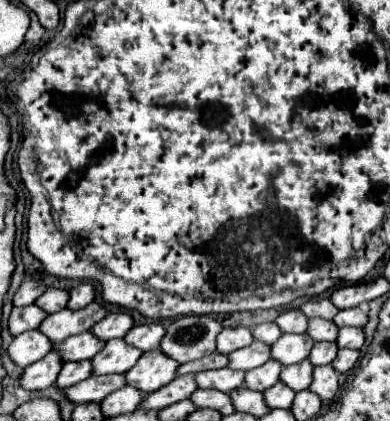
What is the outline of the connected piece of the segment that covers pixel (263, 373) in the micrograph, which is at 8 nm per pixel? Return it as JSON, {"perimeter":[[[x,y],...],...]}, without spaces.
{"perimeter":[[[270,359],[262,367],[256,367],[256,369],[252,369],[252,371],[246,373],[244,387],[262,393],[262,391],[266,391],[268,387],[272,387],[278,381],[280,371],[282,371],[282,365],[278,361],[274,361],[274,359]]]}

